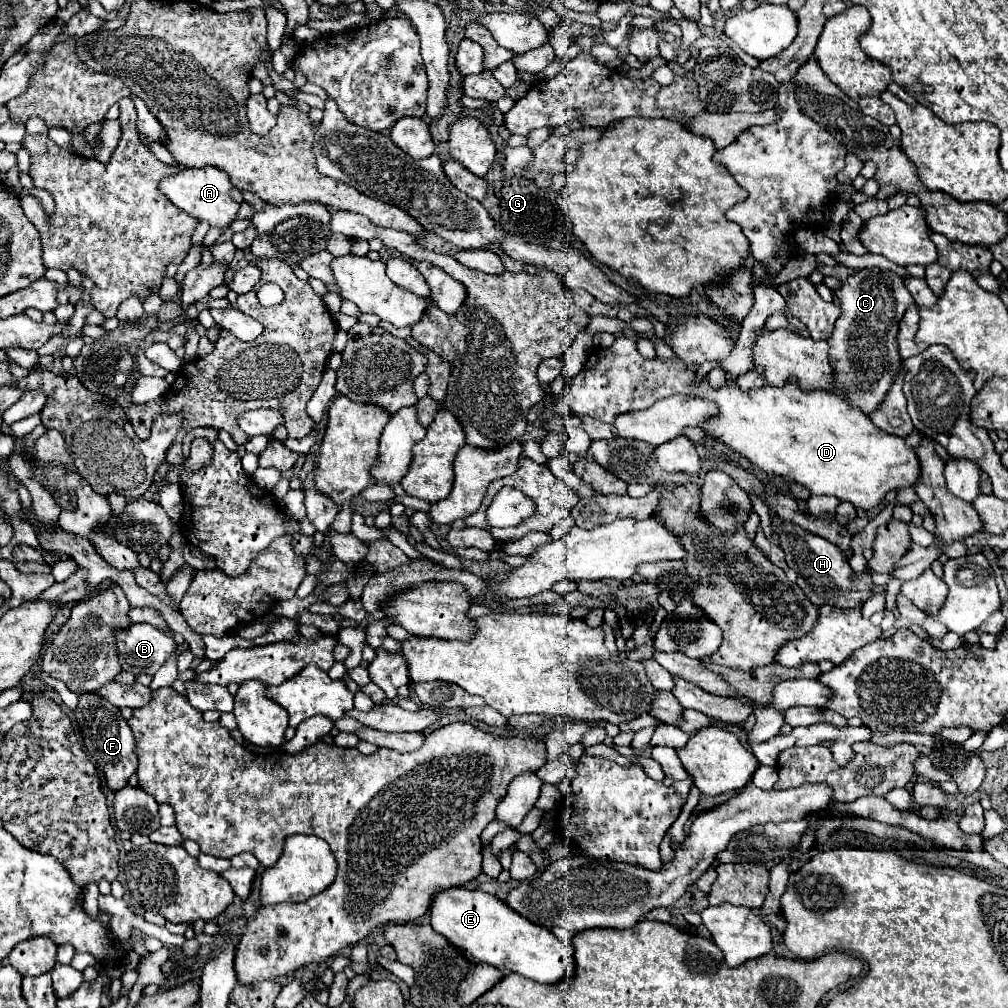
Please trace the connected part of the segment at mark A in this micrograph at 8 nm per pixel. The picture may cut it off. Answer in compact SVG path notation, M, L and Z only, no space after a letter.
M184 168L182 172L164 178L160 182L160 190L162 194L168 196L168 200L178 206L180 210L184 210L186 214L190 214L196 220L206 220L212 228L228 228L238 214L238 208L242 204L242 192L230 182L228 174L222 174L222 170L218 168L198 168L198 170L190 170Z

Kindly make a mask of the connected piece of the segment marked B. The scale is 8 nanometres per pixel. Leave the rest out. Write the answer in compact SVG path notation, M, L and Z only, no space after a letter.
M132 624L128 630L118 632L118 658L122 668L132 674L146 672L154 676L176 650L178 644L150 624Z

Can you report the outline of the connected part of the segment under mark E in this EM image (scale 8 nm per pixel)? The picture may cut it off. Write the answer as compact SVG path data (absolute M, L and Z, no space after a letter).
M438 890L430 904L430 924L438 934L446 936L474 960L516 972L542 984L554 984L568 978L574 966L572 944L560 942L550 930L532 924L506 906L506 902L482 890Z

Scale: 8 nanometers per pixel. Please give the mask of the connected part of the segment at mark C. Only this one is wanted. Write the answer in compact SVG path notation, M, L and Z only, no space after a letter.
M858 270L842 282L840 290L834 292L834 302L842 308L842 318L838 318L834 334L828 342L834 358L838 358L838 382L846 386L846 390L838 394L848 398L854 408L870 414L878 408L896 376L900 364L896 342L898 322L912 304L912 298L896 274Z

